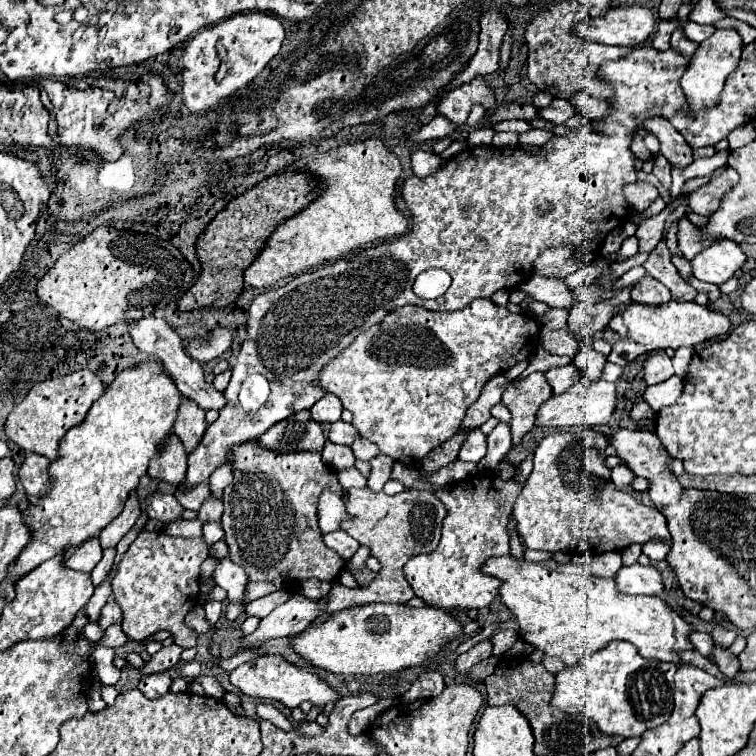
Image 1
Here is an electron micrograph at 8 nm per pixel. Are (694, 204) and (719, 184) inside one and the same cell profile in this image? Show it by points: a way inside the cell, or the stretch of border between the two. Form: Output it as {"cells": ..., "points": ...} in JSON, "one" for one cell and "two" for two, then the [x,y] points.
{"cells":"one","points":[[704,190]]}

